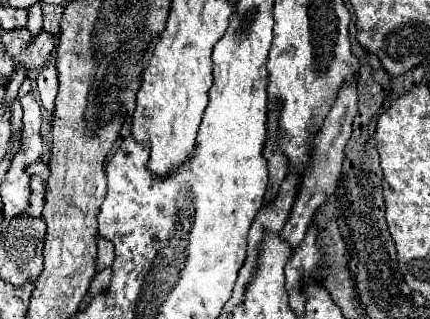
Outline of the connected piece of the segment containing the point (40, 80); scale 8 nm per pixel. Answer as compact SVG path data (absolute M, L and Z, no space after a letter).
M54 56L50 58L48 66L38 74L36 84L38 84L38 94L40 94L40 100L42 100L42 106L48 112L52 112L56 90L58 90L58 72L56 72L56 66L54 66Z

